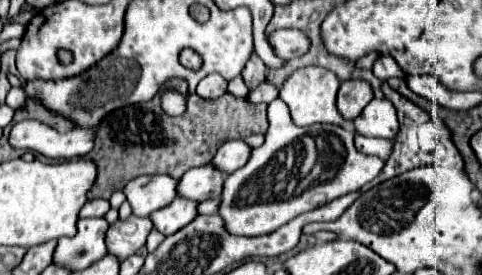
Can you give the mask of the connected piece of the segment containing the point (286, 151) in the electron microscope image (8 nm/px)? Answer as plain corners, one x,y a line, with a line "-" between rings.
274,99
268,105
266,139
240,171
226,175
218,213
224,219
224,229
232,235
268,235
318,205
362,189
378,177
382,167
380,157
356,151
354,131
340,125
298,127
292,123
286,103

